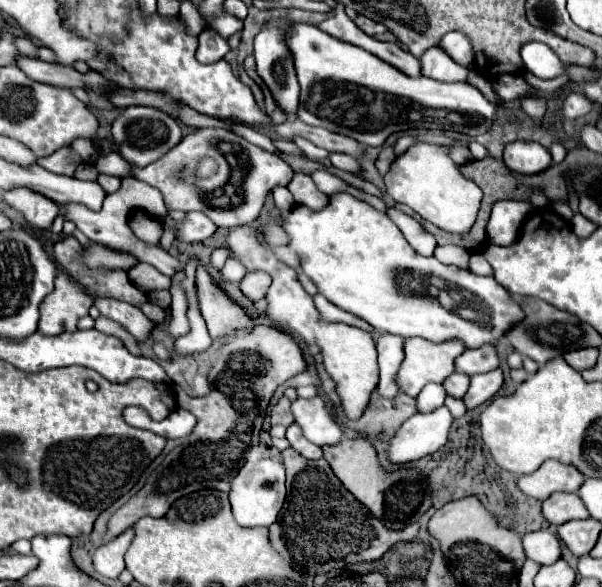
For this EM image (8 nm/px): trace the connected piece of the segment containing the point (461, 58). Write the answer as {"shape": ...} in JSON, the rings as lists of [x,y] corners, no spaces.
{"shape":[[[446,33],[440,41],[438,41],[438,47],[452,59],[456,61],[458,65],[462,67],[470,67],[474,63],[474,57],[472,57],[472,47],[470,47],[470,41],[462,35],[462,33]]]}

